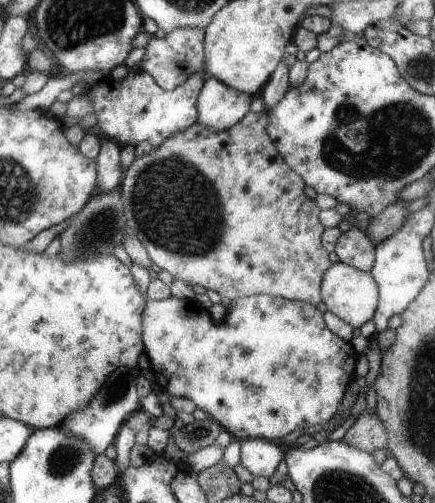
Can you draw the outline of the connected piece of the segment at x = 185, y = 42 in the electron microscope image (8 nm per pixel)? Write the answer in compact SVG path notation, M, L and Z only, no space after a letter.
M176 28L173 32L167 33L163 39L153 35L151 42L147 45L143 58L145 65L140 71L149 73L153 79L164 90L173 90L182 85L197 70L204 66L204 30L198 28Z

